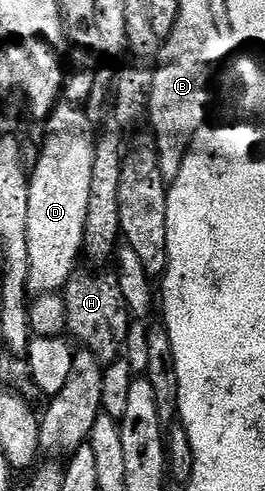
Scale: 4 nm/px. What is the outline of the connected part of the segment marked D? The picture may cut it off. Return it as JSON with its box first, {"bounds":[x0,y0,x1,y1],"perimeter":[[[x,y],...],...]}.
{"bounds":[28,102,97,295],"perimeter":[[[60,102],[45,120],[47,140],[39,151],[39,160],[35,163],[35,171],[30,172],[29,182],[29,277],[28,292],[35,295],[59,293],[66,288],[71,276],[77,270],[75,262],[81,259],[83,250],[83,234],[85,233],[85,217],[89,208],[89,193],[93,178],[93,161],[97,140],[93,124],[89,121],[86,110],[82,106]]]}

